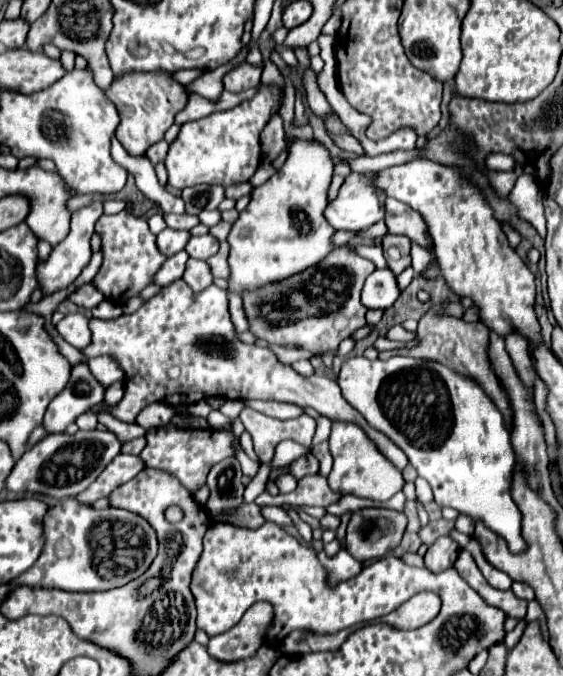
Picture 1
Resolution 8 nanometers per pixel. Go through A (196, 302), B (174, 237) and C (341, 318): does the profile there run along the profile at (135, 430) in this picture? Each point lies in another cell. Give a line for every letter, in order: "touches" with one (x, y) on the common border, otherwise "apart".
A: touches (119, 418)
B: apart
C: apart

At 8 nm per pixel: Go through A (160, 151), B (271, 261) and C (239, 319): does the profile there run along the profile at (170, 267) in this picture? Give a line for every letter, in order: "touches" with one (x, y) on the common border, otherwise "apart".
A: apart
B: apart
C: apart

